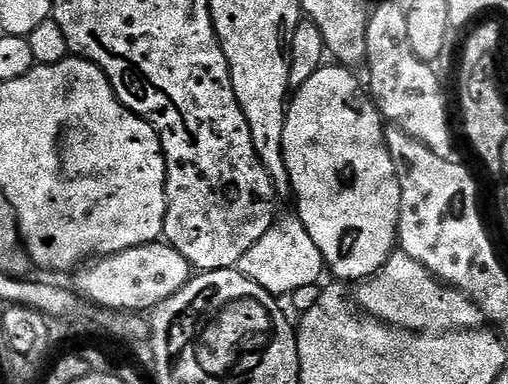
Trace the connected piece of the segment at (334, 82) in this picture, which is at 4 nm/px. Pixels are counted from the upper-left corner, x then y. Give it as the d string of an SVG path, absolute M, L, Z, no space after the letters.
M324 64L320 66L305 84L294 91L287 107L287 119L285 120L285 136L283 137L283 155L285 156L285 168L289 172L291 181L291 194L295 198L294 209L297 211L301 224L309 236L313 236L313 244L317 244L317 255L336 274L336 279L346 280L354 284L360 280L366 280L372 274L376 274L389 260L389 256L396 253L397 239L399 236L399 209L401 208L401 188L397 180L397 172L393 168L393 160L389 156L387 147L387 135L385 133L385 119L380 114L375 103L371 101L368 91L354 78L348 67L338 64Z

